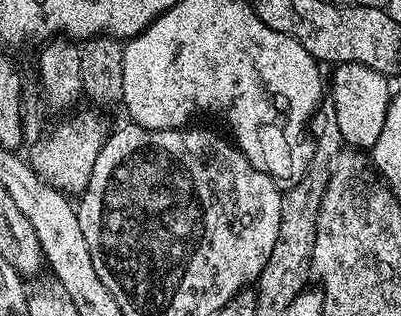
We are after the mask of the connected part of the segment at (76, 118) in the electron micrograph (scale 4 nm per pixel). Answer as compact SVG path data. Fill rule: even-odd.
M89 109L82 110L79 114L71 113L68 116L71 118L48 127L30 142L28 161L36 176L67 196L80 196L86 191L88 180L92 176L92 164L96 164L96 156L100 156L100 148L104 148L108 137L106 122L98 115L101 113L97 109Z

